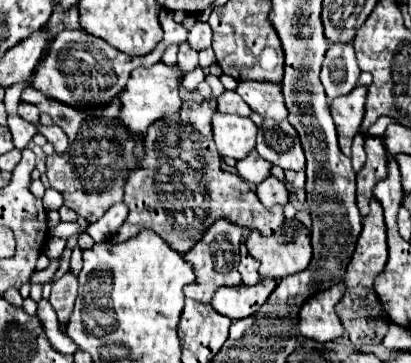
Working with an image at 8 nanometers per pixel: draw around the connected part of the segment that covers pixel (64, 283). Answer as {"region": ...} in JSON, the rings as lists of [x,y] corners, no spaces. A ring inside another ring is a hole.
{"region":[[[64,274],[60,280],[54,282],[52,294],[50,294],[50,304],[58,314],[58,320],[66,322],[72,314],[74,308],[74,298],[78,290],[78,280],[72,274]]]}

